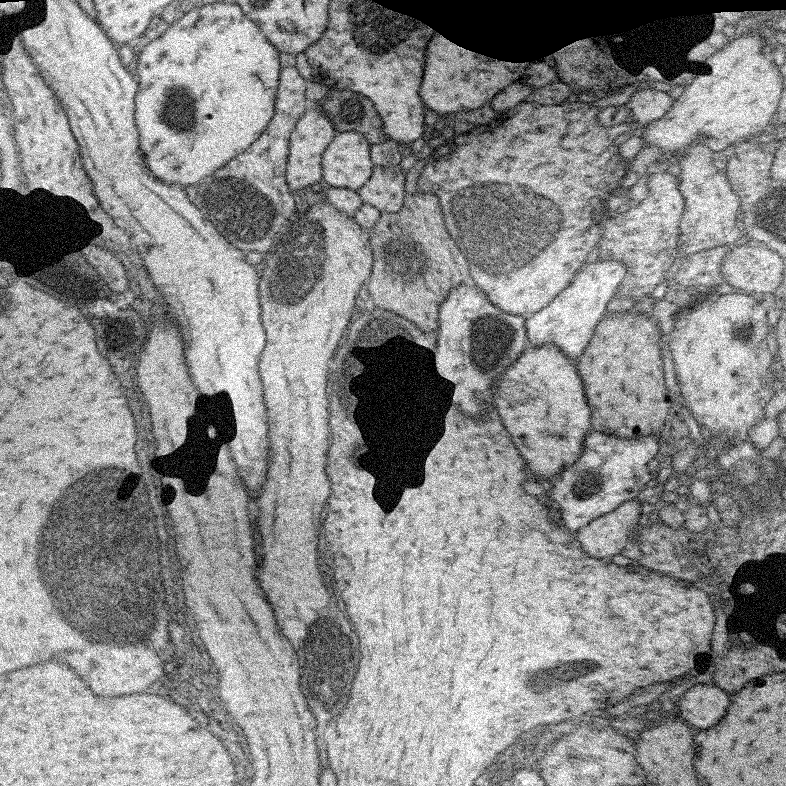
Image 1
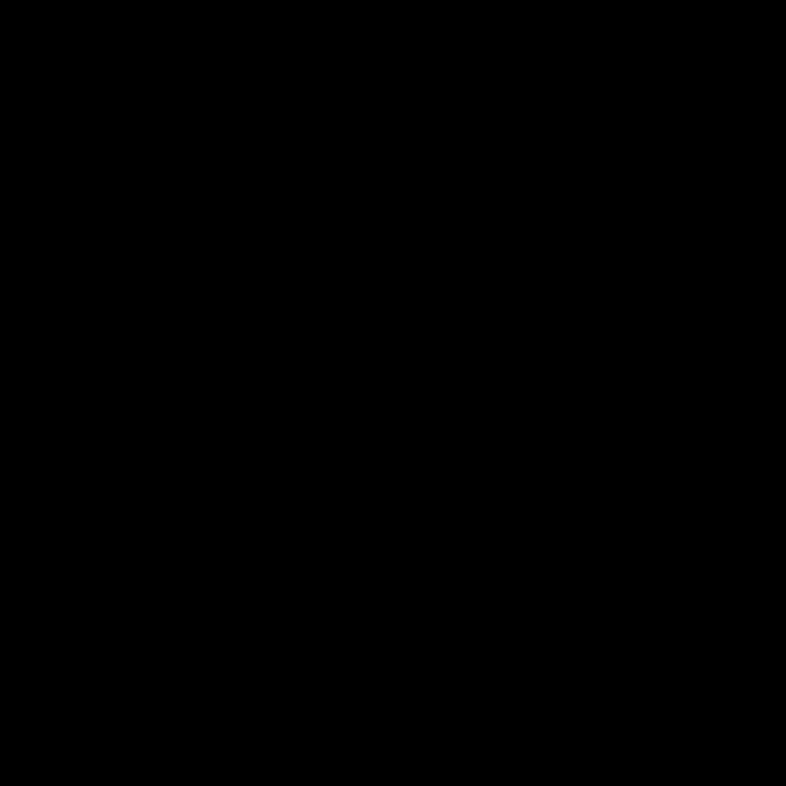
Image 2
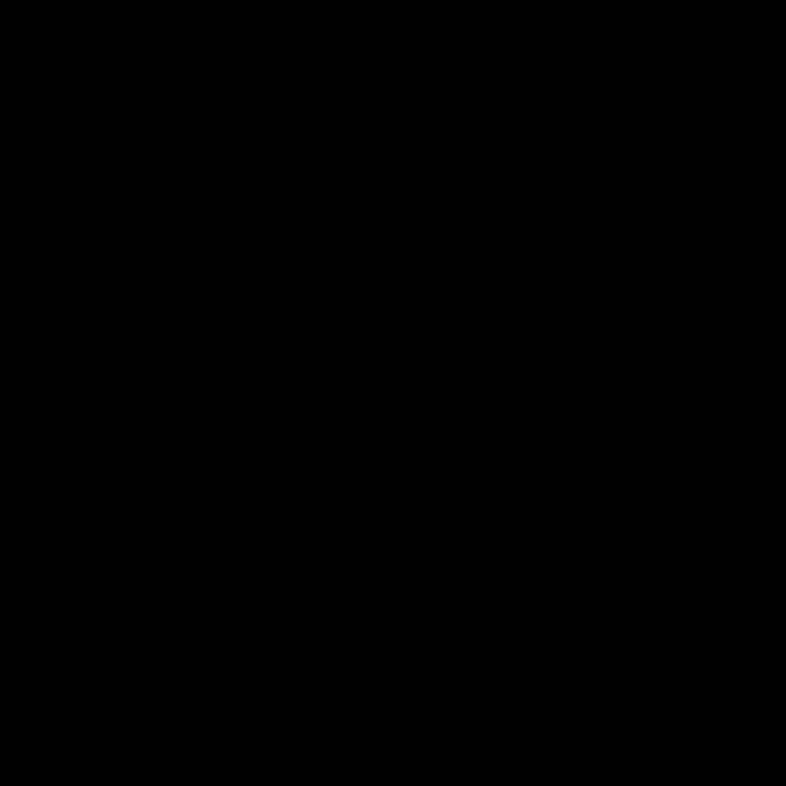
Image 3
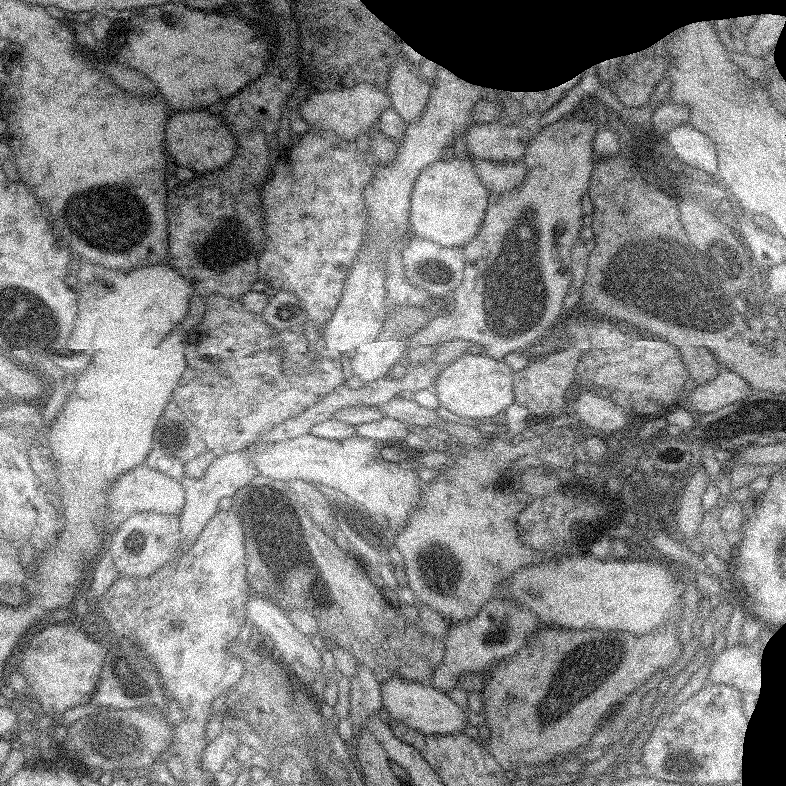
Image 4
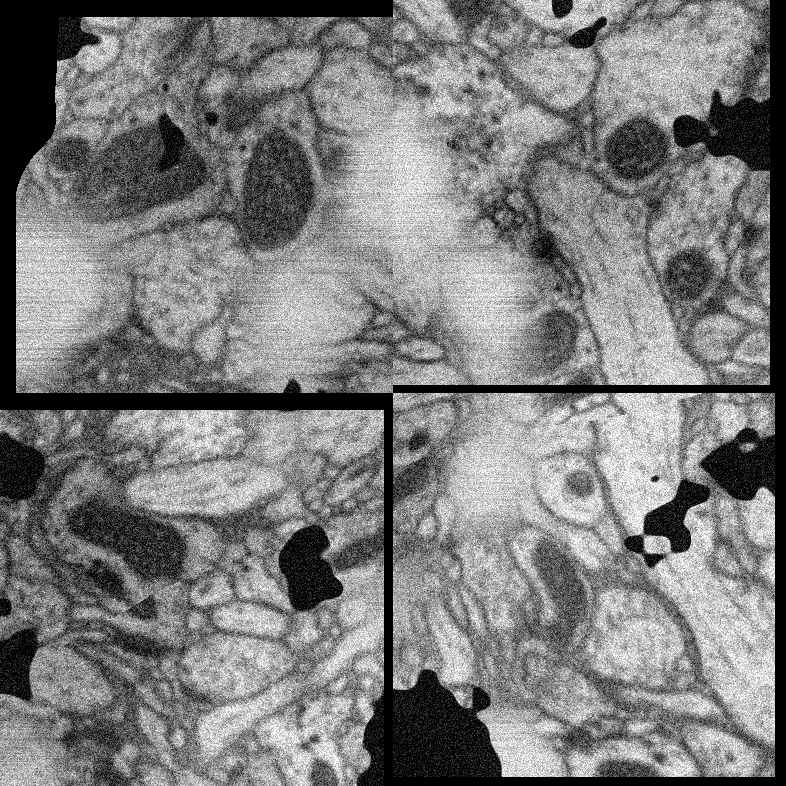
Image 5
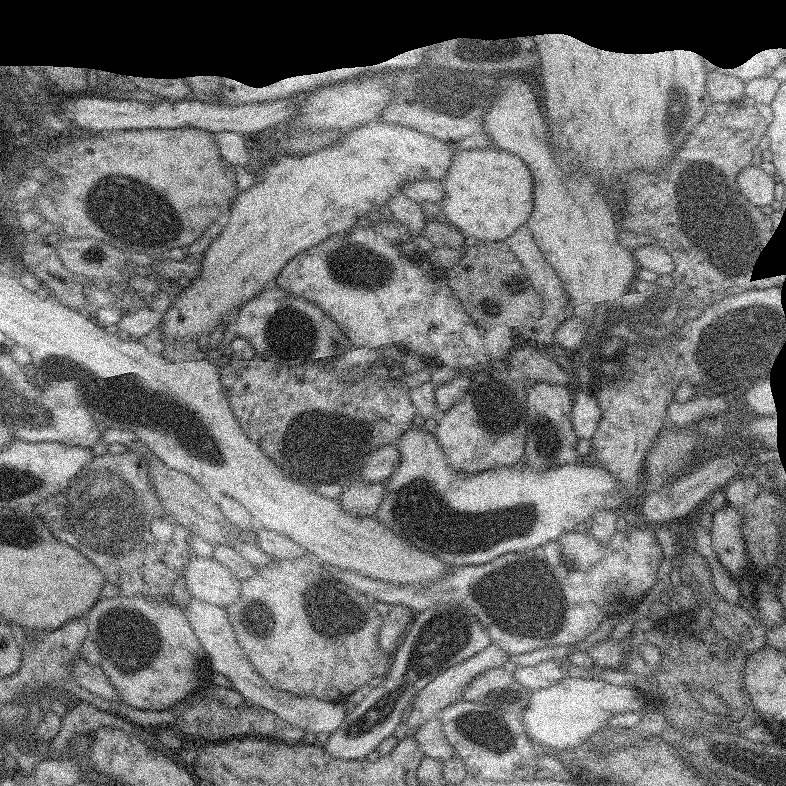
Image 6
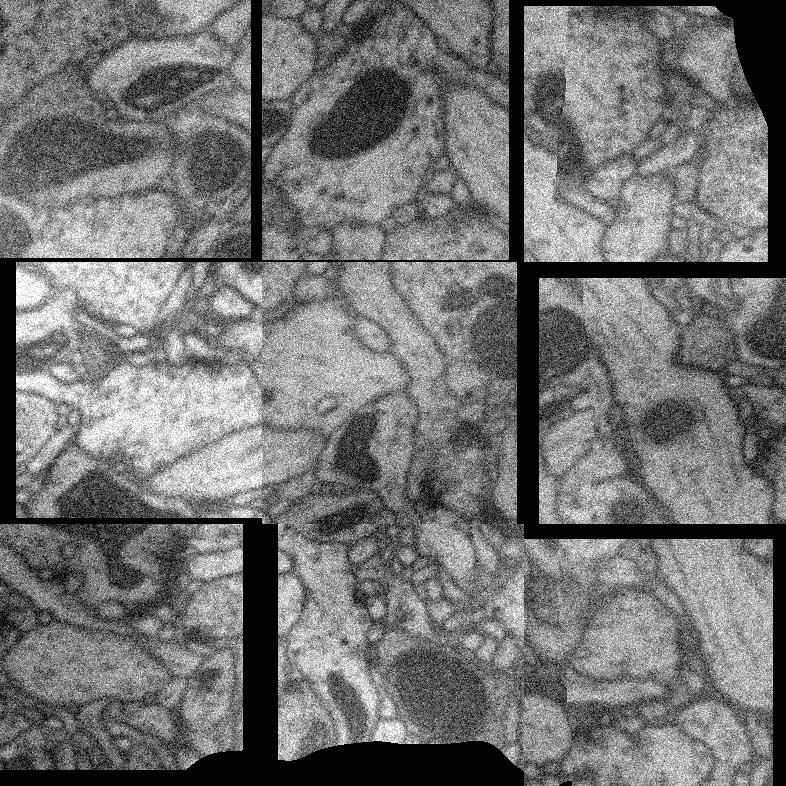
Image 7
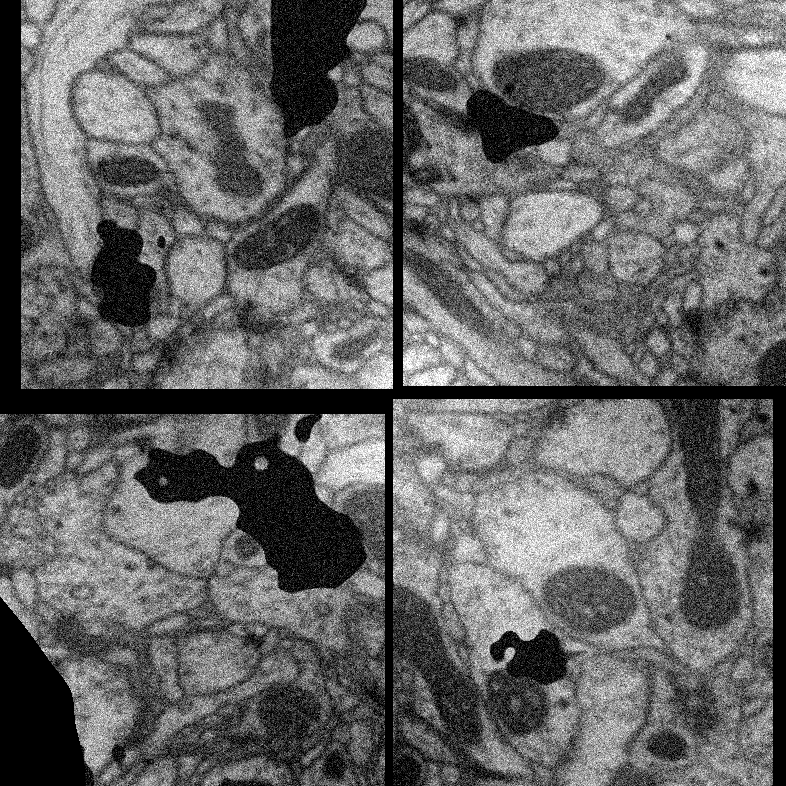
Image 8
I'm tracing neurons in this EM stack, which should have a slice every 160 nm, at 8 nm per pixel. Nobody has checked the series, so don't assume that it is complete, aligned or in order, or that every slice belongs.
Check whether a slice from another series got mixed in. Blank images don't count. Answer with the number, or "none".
1

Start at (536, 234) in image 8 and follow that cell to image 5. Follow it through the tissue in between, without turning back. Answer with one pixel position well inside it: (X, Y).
(262, 620)

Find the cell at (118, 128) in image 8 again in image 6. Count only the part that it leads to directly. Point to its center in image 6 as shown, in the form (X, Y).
(488, 192)

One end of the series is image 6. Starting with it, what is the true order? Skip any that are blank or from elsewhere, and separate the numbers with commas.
6, 7, 5, 4, 8

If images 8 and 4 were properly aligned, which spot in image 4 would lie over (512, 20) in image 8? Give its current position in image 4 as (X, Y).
(417, 483)

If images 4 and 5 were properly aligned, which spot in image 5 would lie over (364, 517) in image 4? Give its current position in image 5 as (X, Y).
(374, 454)

